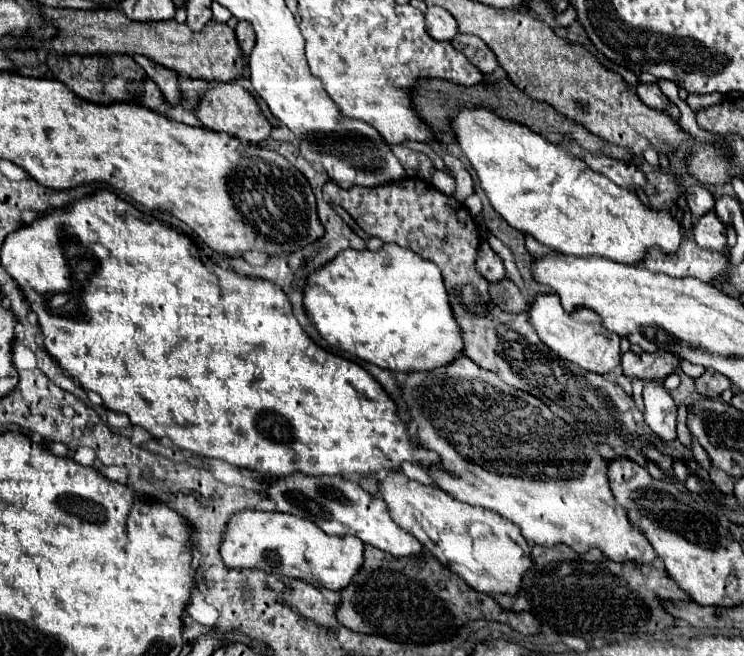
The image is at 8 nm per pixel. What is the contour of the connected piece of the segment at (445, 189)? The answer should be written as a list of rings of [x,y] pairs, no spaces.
[[[436,171],[432,175],[432,187],[436,187],[440,193],[448,195],[448,197],[456,197],[456,181],[452,179],[452,175]]]

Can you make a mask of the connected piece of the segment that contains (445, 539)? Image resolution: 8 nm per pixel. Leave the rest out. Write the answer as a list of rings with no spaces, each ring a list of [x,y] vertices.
[[[390,471],[388,479],[378,485],[378,491],[394,523],[414,535],[440,565],[460,575],[472,589],[488,595],[518,593],[522,575],[530,567],[532,547],[514,523],[490,509],[470,507],[434,485],[406,479],[402,471]]]

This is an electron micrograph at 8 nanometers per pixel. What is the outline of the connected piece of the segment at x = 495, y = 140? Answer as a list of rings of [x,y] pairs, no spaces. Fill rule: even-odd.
[[[462,107],[450,119],[450,129],[464,157],[474,167],[476,179],[482,191],[486,193],[490,205],[494,207],[494,211],[510,227],[526,235],[534,235],[538,243],[550,247],[552,251],[576,249],[576,251],[558,251],[558,253],[574,255],[574,257],[600,255],[620,263],[636,263],[654,245],[662,247],[662,251],[666,253],[678,249],[682,239],[680,237],[682,229],[672,215],[664,211],[658,213],[654,209],[646,209],[636,193],[618,187],[604,175],[594,173],[582,159],[564,151],[564,147],[556,147],[546,139],[540,139],[540,135],[532,135],[532,131],[520,127],[520,123],[508,123],[508,119],[500,119],[498,115],[492,115],[488,107],[478,107],[478,109]]]

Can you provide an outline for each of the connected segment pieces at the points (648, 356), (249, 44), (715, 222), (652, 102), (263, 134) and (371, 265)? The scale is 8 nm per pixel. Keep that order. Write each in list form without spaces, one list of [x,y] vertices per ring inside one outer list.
[[[626,351],[620,359],[622,373],[628,379],[648,379],[648,381],[662,381],[666,375],[672,373],[672,369],[678,365],[678,359],[670,353],[634,353]]]
[[[240,21],[240,23],[236,25],[236,31],[234,31],[234,33],[236,33],[236,39],[238,39],[238,45],[240,45],[242,53],[248,57],[250,51],[252,51],[252,47],[254,47],[254,31],[252,31],[250,23]]]
[[[714,211],[700,217],[694,223],[694,239],[700,247],[712,249],[712,251],[726,251],[726,225],[718,219]]]
[[[648,83],[648,85],[638,85],[636,87],[638,97],[652,109],[658,111],[666,111],[666,107],[670,105],[670,99],[660,91],[660,87],[656,83]]]
[[[224,83],[224,85],[214,85],[206,91],[200,107],[196,109],[198,119],[202,121],[202,125],[206,129],[214,129],[214,131],[224,131],[232,137],[238,137],[244,143],[260,143],[264,139],[270,137],[272,133],[272,125],[266,119],[266,115],[262,113],[258,101],[254,99],[252,93],[248,93],[244,87],[234,85],[234,83]]]
[[[384,245],[380,251],[344,251],[344,255],[336,255],[324,267],[314,269],[304,285],[304,311],[330,347],[394,373],[428,371],[448,365],[464,347],[440,269],[412,249],[398,245]]]

